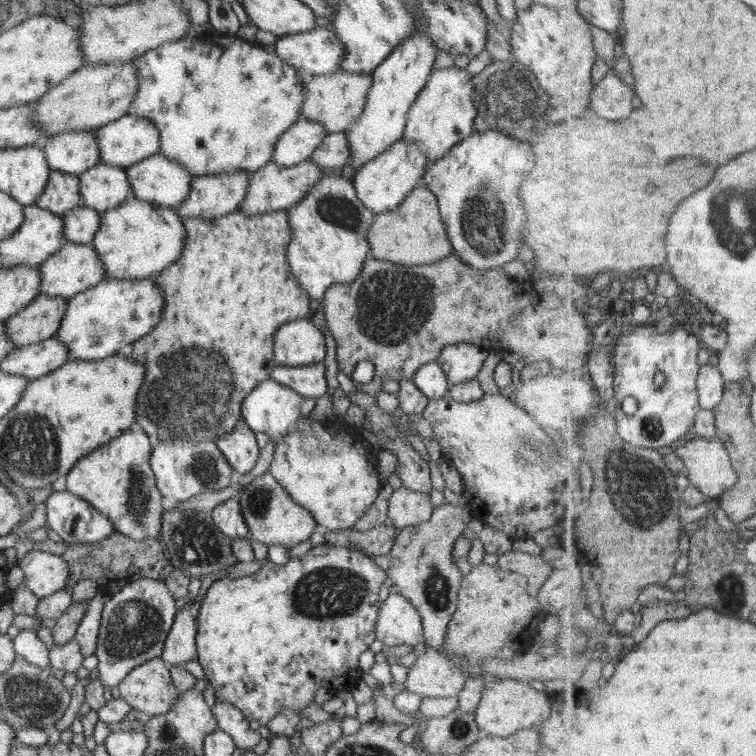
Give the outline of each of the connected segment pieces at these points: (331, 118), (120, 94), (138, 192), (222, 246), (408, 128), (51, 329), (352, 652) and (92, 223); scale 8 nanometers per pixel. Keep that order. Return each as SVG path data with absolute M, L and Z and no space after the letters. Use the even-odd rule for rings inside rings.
M341 69L334 73L306 77L300 117L312 122L320 122L328 133L346 132L346 129L362 115L372 83L372 74L354 74Z
M132 59L114 64L96 64L96 66L84 64L82 68L74 71L68 78L60 81L58 85L50 87L40 99L34 102L36 107L33 108L33 114L31 114L32 122L36 122L36 126L40 130L44 130L44 137L48 138L64 134L64 132L84 132L84 130L97 129L107 122L118 120L130 111L134 95L138 91L136 71L138 70L136 70Z
M159 152L126 169L131 196L160 206L177 207L190 193L194 176Z
M238 209L234 213L216 219L204 220L204 218L188 217L183 219L183 222L184 228L186 228L186 241L184 241L184 249L182 249L180 257L175 263L170 264L154 277L158 288L164 294L165 301L163 302L158 326L132 344L132 354L129 357L130 361L136 360L136 362L144 364L144 368L146 368L146 378L142 380L142 390L138 389L137 396L136 420L138 420L138 426L146 432L148 437L154 438L154 442L159 443L171 441L191 442L191 440L204 439L216 440L224 434L230 433L234 425L240 420L242 401L246 398L246 395L250 394L250 391L254 390L256 385L270 379L271 371L277 366L274 361L273 350L273 337L276 330L287 322L309 317L311 300L306 290L294 278L286 258L288 243L292 239L292 230L290 230L290 224L288 224L288 210L274 210L250 216L250 214L244 214ZM182 334L186 334L188 338L182 340Z
M450 66L444 69L434 69L426 86L420 90L418 98L407 112L403 140L410 144L418 144L426 154L426 166L430 167L452 146L468 138L474 131L474 118L477 110L472 105L470 94L474 92L472 76L466 70Z
M42 297L10 316L4 324L4 335L15 345L15 349L34 345L55 337L64 317L68 300L61 297Z
M325 548L323 551L321 549L310 549L308 553L305 556L300 556L299 558L290 558L290 560L285 564L276 564L270 559L267 559L265 561L260 562L260 566L258 568L258 571L255 573L250 574L250 576L244 576L244 578L236 578L236 579L218 579L216 580L208 590L206 590L204 597L202 598L202 601L200 602L200 610L198 611L198 626L197 626L197 633L196 633L196 641L195 645L197 648L197 660L200 663L200 666L202 666L205 678L207 678L210 681L210 684L212 684L212 688L214 688L214 696L216 696L217 702L230 702L234 708L238 708L239 712L242 712L244 714L244 718L248 721L256 720L256 722L259 722L260 725L267 725L274 716L278 716L280 714L280 710L294 710L297 713L302 712L310 702L314 701L314 694L318 692L318 690L322 690L322 688L326 688L326 690L332 690L333 692L340 691L345 692L349 691L354 687L356 684L358 684L358 680L360 680L360 677L363 674L362 669L358 665L358 656L364 652L364 650L368 650L370 648L370 644L374 642L376 638L376 621L378 618L378 611L381 606L380 601L378 601L378 598L380 596L378 595L378 592L380 591L380 586L384 584L384 581L386 580L387 574L386 571L383 568L380 568L372 558L365 556L362 553L356 554L356 550L346 550L346 548Z
M79 204L62 216L64 218L62 234L64 234L65 241L74 242L74 244L92 242L94 234L100 227L100 213Z

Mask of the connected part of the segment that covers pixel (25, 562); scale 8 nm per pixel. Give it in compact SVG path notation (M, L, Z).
M30 549L19 554L16 566L26 572L25 584L39 599L66 590L72 568L57 552Z

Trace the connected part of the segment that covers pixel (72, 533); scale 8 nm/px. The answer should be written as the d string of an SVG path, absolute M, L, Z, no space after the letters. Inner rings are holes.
M54 491L45 502L48 524L66 543L96 542L116 533L104 514L75 494Z

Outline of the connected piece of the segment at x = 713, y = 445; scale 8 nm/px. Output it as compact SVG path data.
M698 436L676 453L686 460L691 483L707 499L722 496L740 482L740 473L722 439Z

